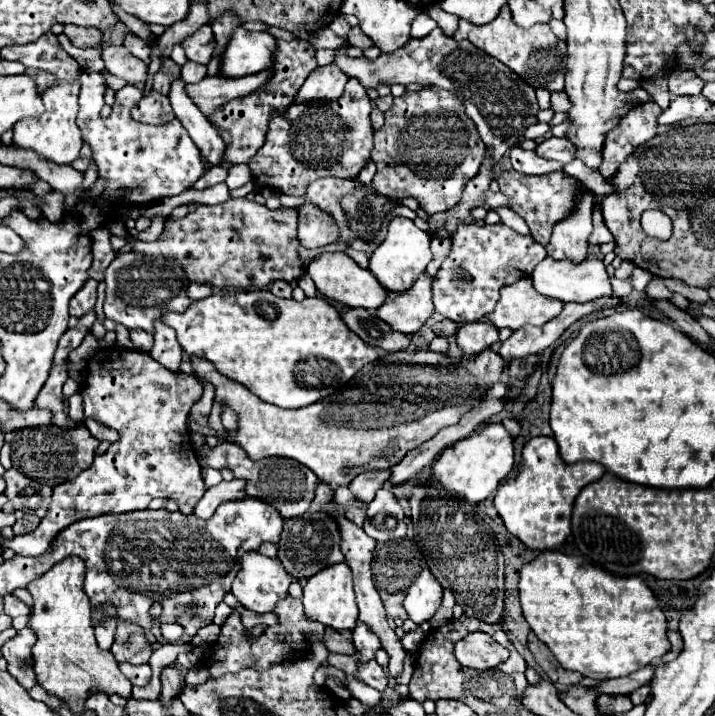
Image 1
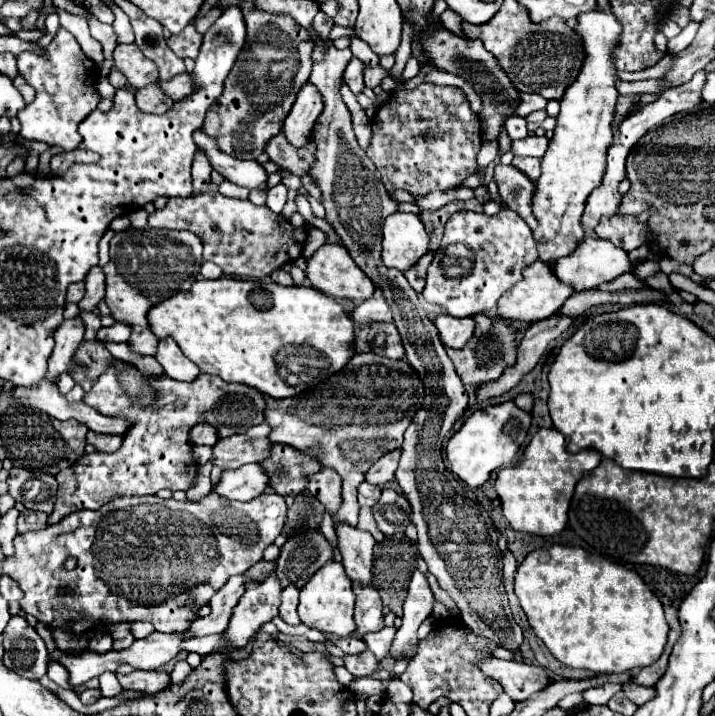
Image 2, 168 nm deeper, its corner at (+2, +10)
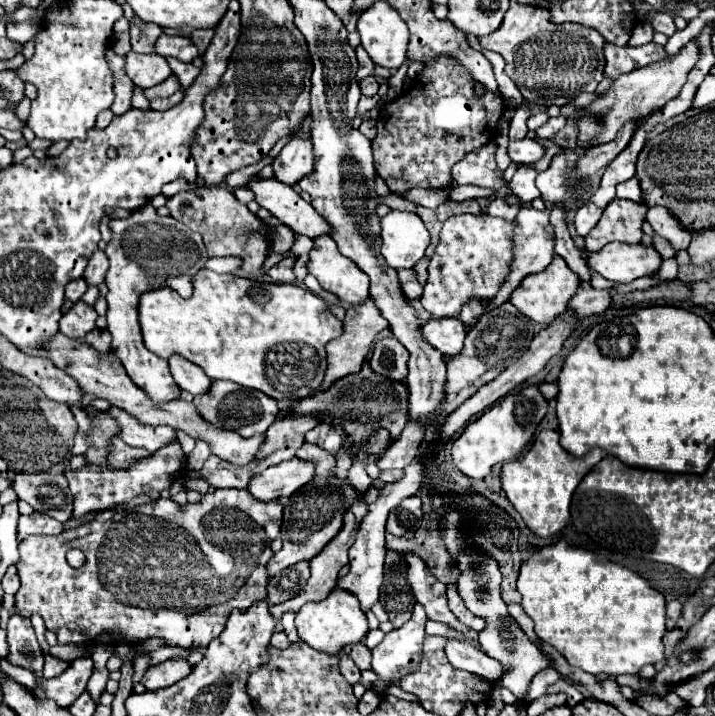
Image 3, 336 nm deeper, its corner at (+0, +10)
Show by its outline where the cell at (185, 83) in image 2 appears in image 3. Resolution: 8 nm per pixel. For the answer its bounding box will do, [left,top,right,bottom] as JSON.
[145,77,179,101]

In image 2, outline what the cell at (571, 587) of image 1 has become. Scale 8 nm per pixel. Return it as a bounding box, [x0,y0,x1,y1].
[515,545,669,673]

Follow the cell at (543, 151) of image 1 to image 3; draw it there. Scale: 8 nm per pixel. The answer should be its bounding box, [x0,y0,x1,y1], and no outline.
[507,139,545,165]

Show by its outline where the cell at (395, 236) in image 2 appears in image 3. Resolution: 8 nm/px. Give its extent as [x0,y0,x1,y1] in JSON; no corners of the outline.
[381,211,429,269]

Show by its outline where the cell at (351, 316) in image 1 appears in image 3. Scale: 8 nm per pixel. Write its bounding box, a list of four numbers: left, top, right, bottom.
[369,337,409,381]

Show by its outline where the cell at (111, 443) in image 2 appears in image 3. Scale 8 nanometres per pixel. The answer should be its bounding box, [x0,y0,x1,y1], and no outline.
[109,441,151,469]

